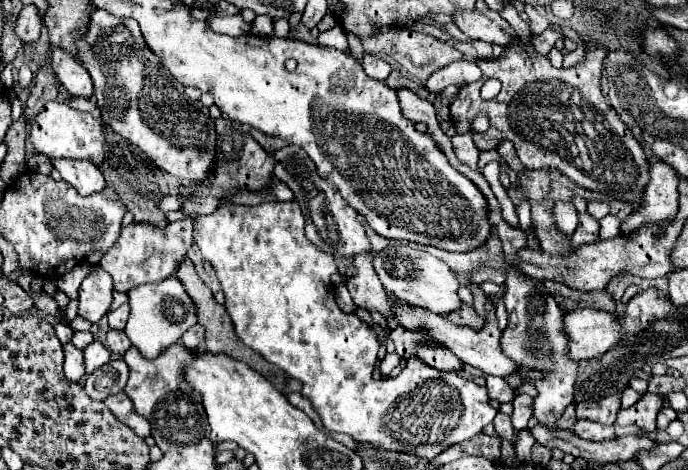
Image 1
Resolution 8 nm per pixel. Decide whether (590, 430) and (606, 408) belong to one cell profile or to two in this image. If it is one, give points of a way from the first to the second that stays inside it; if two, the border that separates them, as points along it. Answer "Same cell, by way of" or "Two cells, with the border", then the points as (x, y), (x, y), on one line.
Two cells, with the border (576, 418), (587, 418), (589, 421), (596, 421), (601, 425), (613, 426)

